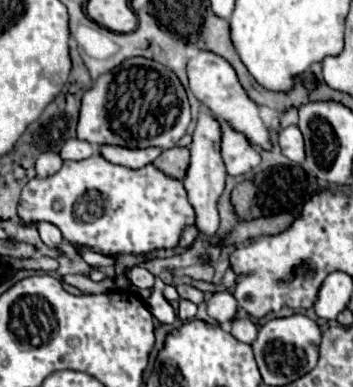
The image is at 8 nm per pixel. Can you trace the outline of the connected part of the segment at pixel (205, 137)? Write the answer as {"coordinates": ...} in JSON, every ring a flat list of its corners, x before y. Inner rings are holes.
{"coordinates":[[202,109,198,115,198,125,194,129,194,135,192,135,192,145,190,145,192,159,190,159,186,179,184,179,184,189,186,189,188,201,196,213,194,225,198,229,198,233,208,235,208,237,216,235,218,225,220,225,216,203,224,191,224,179,226,179,226,169,224,169,224,163,220,157,220,139,222,139,222,129,220,129,218,119,208,109]]}

